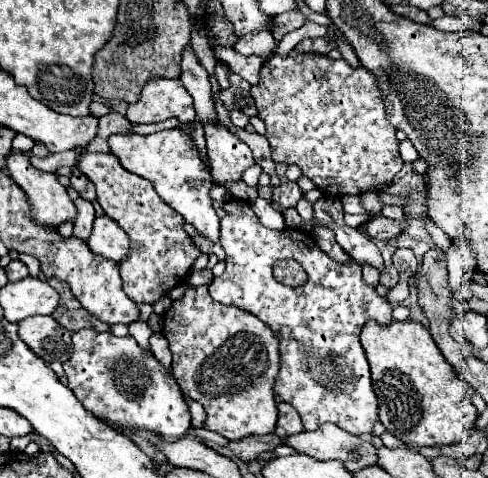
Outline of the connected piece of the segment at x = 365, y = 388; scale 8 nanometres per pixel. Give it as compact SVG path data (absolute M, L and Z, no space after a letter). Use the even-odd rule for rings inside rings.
M231 200L229 204L225 204L225 212L227 216L221 220L221 244L227 254L225 256L227 268L221 276L213 278L213 282L209 284L211 298L221 304L239 306L255 314L273 330L273 334L279 340L279 352L281 352L281 370L275 378L275 394L279 394L299 412L305 430L317 430L319 424L333 422L355 436L371 434L375 422L379 422L379 406L371 384L369 362L363 352L359 334L369 318L377 320L379 324L389 324L393 320L391 318L393 306L387 302L387 298L377 294L375 286L369 286L363 280L361 266L355 264L355 260L347 264L335 262L315 244L311 232L297 228L269 230L259 222L249 202L245 200ZM277 258L297 260L305 268L309 282L299 288L279 284L273 276L273 264L277 262Z

